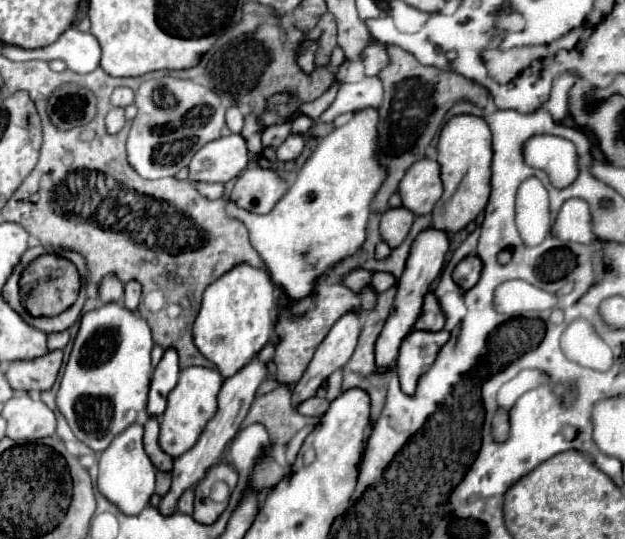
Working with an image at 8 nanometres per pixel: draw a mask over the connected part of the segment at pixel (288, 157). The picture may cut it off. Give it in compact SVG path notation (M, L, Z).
M289 135L289 137L279 145L277 157L279 157L281 161L293 161L293 159L297 159L297 157L301 155L303 147L305 147L305 137L301 137L301 135Z

